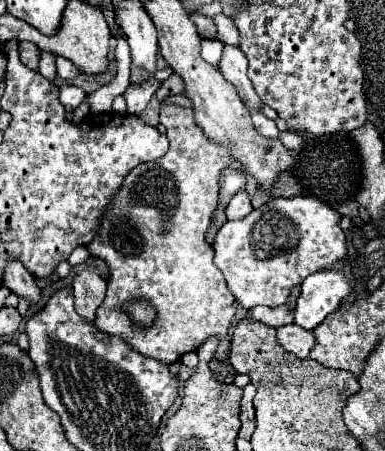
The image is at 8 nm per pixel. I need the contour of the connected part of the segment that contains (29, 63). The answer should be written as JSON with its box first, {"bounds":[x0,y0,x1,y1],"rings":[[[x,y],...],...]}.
{"bounds":[18,41,40,71],"rings":[[[20,41],[18,51],[20,51],[20,61],[22,61],[28,69],[38,71],[38,63],[40,63],[40,49],[38,49],[38,45],[34,45],[34,43],[30,43],[30,41]]]}

